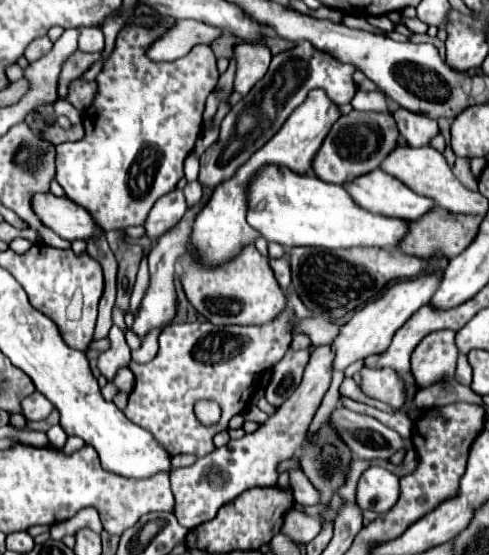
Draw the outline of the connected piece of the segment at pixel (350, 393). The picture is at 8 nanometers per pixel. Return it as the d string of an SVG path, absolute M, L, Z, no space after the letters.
M346 377L346 379L344 379L344 383L340 385L340 393L342 393L344 397L350 397L350 399L354 399L354 401L370 403L370 405L374 405L374 407L378 407L378 409L390 411L390 407L388 407L388 405L384 405L384 403L380 403L380 401L374 401L374 399L368 399L366 395L362 397L362 393L358 391L358 385L354 383L354 379L352 379L352 377Z

